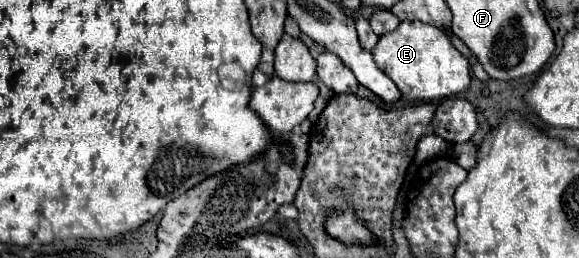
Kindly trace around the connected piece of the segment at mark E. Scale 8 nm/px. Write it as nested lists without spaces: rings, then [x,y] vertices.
[[[405,20],[397,30],[379,38],[371,50],[379,70],[383,70],[399,88],[403,100],[437,100],[459,94],[469,88],[469,62],[451,44],[451,40],[439,28],[419,22]]]

